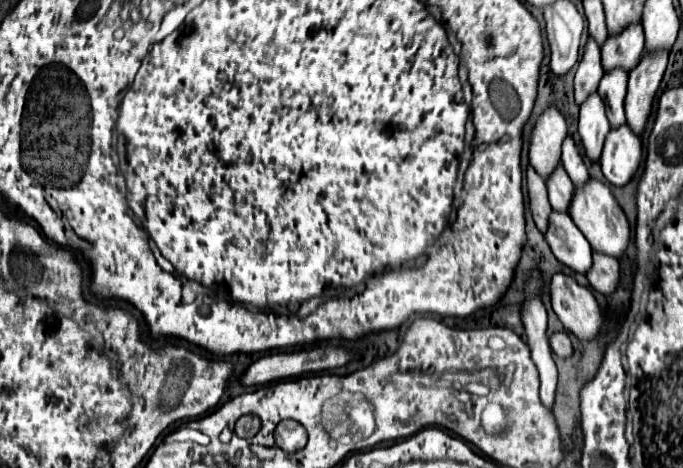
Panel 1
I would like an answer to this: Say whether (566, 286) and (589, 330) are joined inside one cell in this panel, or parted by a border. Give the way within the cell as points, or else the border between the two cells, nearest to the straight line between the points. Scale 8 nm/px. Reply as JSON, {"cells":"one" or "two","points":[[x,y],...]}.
{"cells":"one","points":[[572,303]]}

